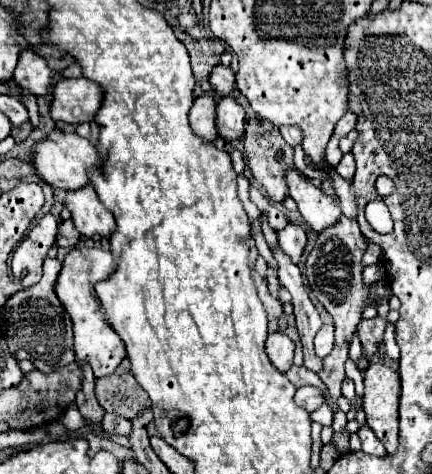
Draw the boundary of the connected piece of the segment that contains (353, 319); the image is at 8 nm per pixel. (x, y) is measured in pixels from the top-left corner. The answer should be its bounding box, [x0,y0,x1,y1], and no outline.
[305,216,391,402]

